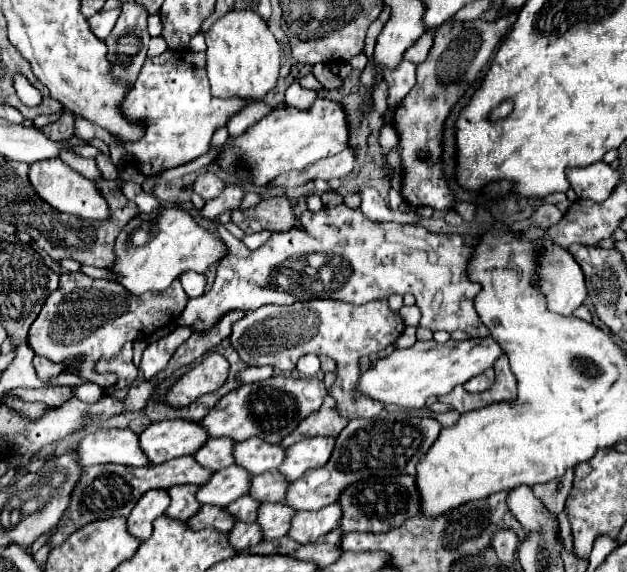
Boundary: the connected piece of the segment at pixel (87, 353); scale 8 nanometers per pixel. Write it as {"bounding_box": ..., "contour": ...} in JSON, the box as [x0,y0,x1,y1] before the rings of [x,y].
{"bounding_box":[29,273,189,387],"contour":[[[63,273],[59,289],[53,291],[39,317],[29,329],[29,347],[47,357],[53,363],[63,363],[71,357],[87,357],[87,383],[97,383],[99,387],[109,387],[117,383],[115,373],[95,373],[95,363],[99,359],[111,359],[117,355],[125,341],[147,339],[153,331],[167,325],[171,319],[177,319],[185,309],[189,297],[183,293],[179,281],[173,281],[169,289],[161,293],[145,293],[141,297],[127,293],[123,285],[105,279],[91,279],[77,273]]]}

